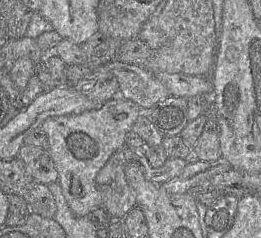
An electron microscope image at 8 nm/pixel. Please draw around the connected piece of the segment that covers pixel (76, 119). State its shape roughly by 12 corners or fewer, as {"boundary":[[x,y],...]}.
{"boundary":[[116,96],[41,125],[77,216],[103,206],[95,179],[144,110]]}

